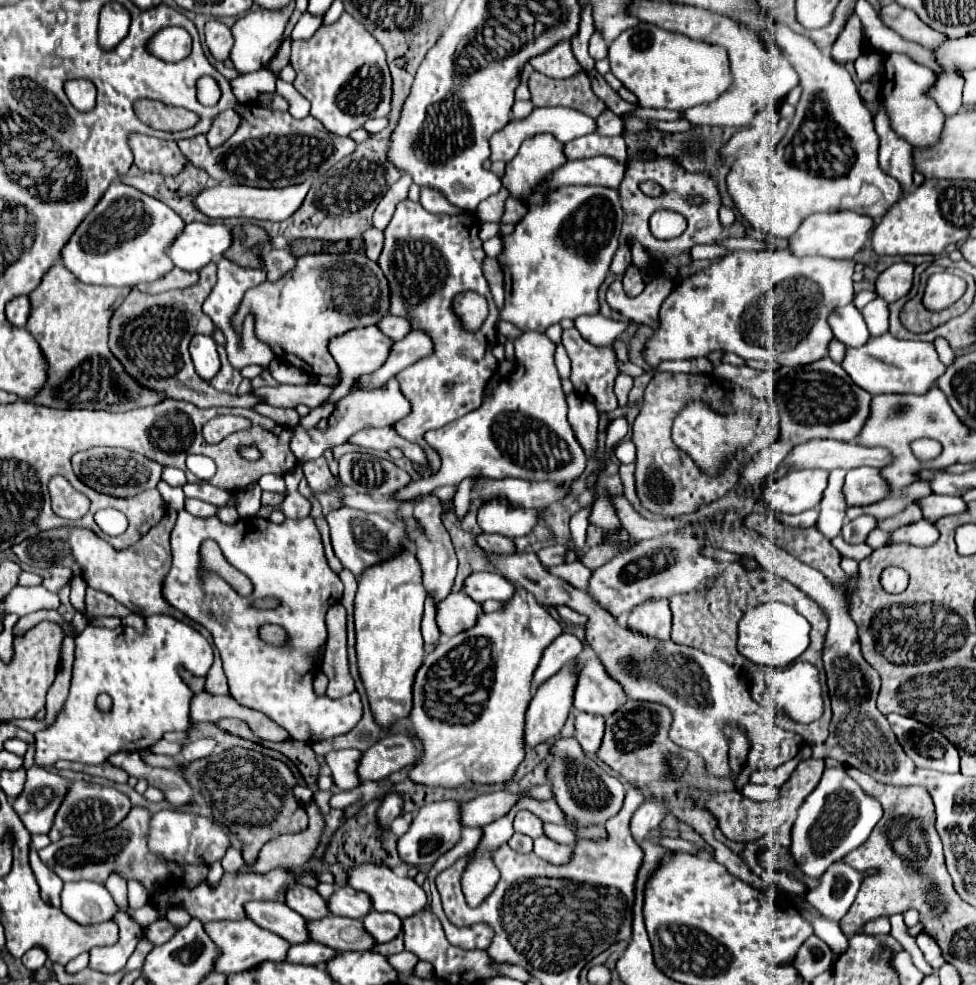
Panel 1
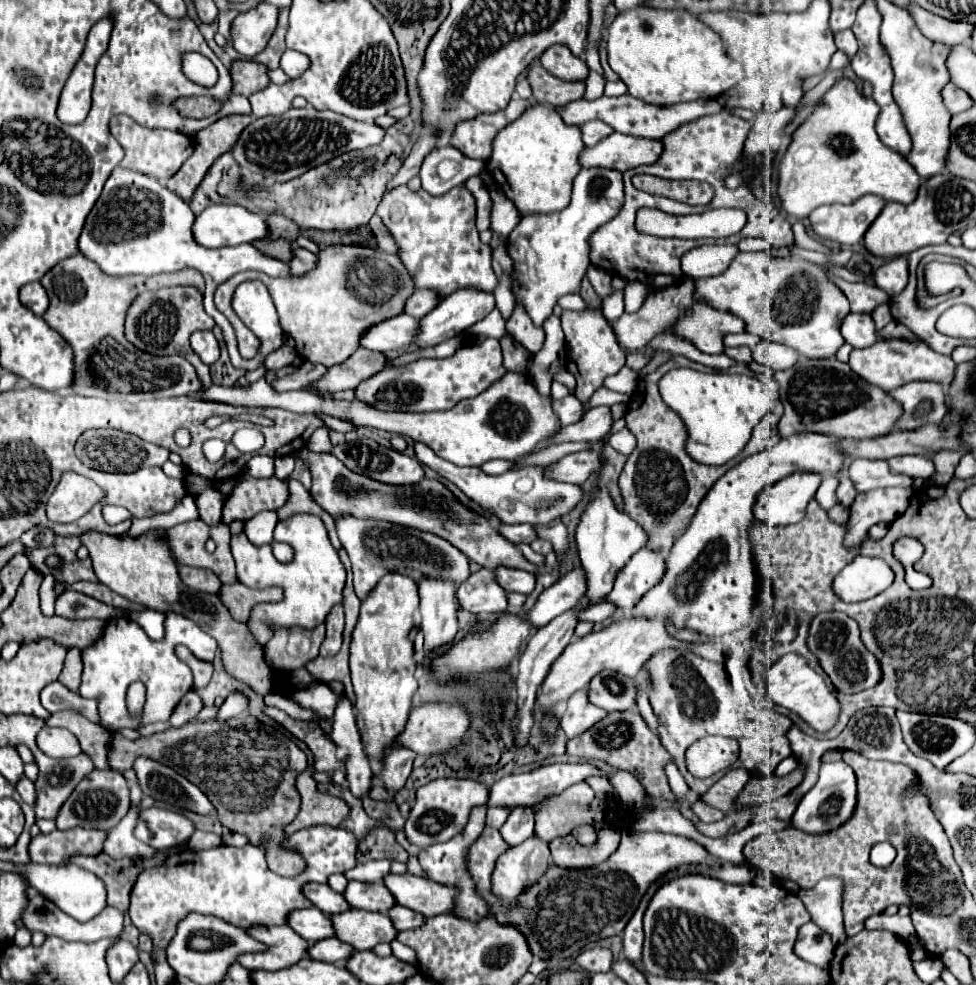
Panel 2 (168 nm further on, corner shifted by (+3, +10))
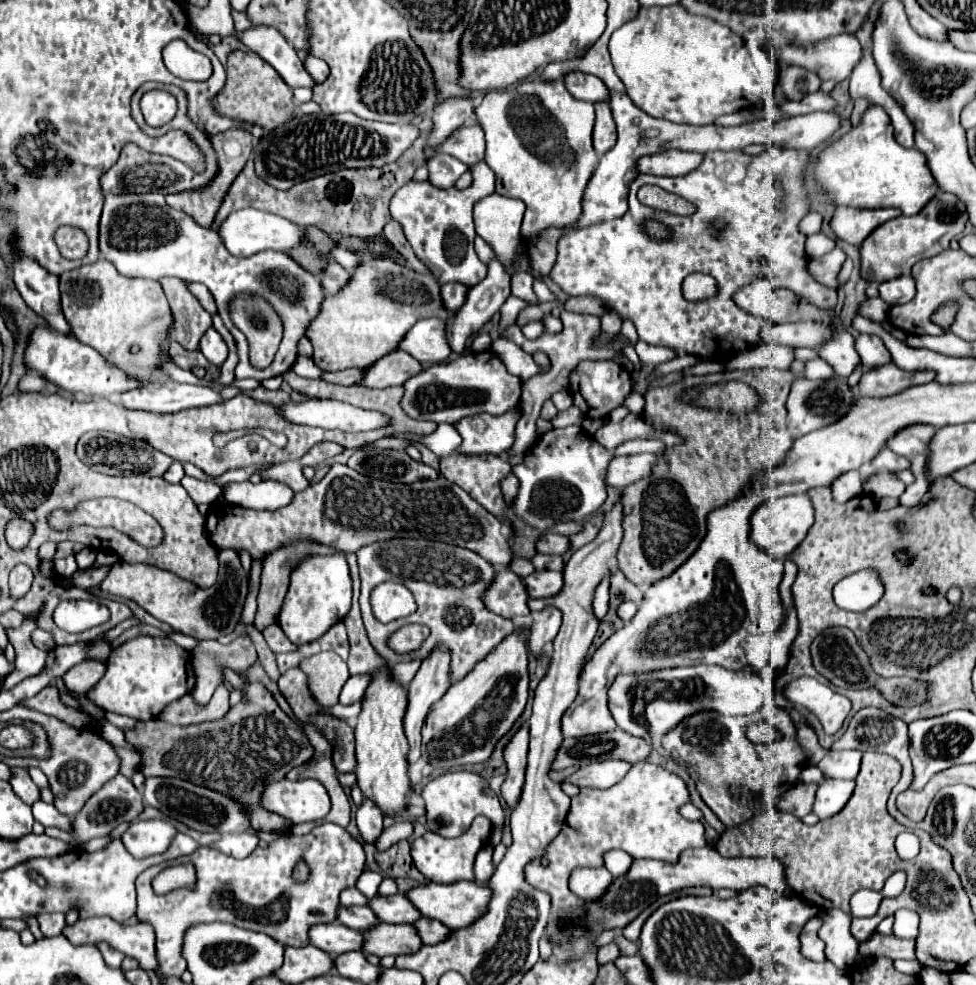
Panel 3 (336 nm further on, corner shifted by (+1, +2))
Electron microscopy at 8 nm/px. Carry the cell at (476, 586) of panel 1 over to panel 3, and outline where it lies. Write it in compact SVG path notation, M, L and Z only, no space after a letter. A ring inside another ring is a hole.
M535 571L523 579L529 597L553 597L563 585L559 571Z

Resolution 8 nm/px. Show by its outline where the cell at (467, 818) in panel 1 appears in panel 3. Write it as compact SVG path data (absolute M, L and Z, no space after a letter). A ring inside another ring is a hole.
M603 761L595 765L587 765L577 769L573 775L565 777L563 781L577 785L577 787L595 787L595 789L607 789L623 779L631 765L625 761Z

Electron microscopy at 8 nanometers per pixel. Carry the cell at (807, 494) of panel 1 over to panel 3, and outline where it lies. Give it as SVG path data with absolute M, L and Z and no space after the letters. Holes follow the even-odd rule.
M807 493L767 501L767 505L759 505L759 509L755 509L755 513L751 515L751 541L763 547L771 557L775 557L775 561L785 561L813 525L813 513L815 509Z

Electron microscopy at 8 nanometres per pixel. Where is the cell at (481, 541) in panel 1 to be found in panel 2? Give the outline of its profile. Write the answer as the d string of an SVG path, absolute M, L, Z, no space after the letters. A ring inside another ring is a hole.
M501 525L499 531L511 543L531 543L537 539L535 527L531 527L531 525Z

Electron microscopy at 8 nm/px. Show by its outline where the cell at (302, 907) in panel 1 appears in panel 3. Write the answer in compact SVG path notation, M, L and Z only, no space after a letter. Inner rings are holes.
M363 905L363 907L339 907L337 921L349 929L355 929L355 931L367 929L367 927L377 923L375 915L371 913L371 909L367 905Z

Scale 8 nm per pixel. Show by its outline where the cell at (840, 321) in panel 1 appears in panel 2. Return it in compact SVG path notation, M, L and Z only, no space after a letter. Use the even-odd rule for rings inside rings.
M849 313L841 325L841 333L845 341L857 349L871 347L879 339L871 315L865 313Z

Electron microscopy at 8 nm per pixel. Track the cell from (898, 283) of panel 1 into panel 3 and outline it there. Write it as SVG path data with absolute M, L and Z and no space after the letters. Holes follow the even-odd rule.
M909 275L891 279L891 281L883 281L879 285L879 295L883 297L883 301L887 301L889 305L901 305L907 303L915 297L915 281Z

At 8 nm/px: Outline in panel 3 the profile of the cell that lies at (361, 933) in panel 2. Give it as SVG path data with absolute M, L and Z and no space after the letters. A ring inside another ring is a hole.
M377 923L371 929L363 931L363 953L373 953L377 957L385 955L401 955L401 953L415 953L419 949L421 939L411 925L391 925L391 923Z

